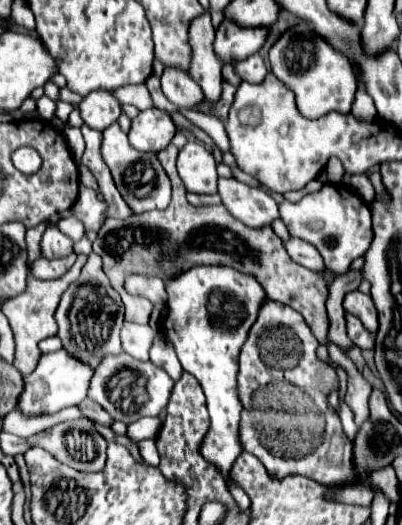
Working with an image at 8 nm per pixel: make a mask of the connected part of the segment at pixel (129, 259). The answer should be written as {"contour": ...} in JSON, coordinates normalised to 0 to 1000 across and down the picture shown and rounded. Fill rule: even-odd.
{"contour":[[[430,274],[391,290],[391,301],[400,305],[430,350],[425,389],[410,400],[356,404],[316,419],[266,415],[241,446],[241,457],[231,461],[231,480],[256,491],[256,518],[266,522],[276,545],[296,556],[311,579],[311,610],[366,617],[376,594],[376,575],[366,568],[331,564],[311,552],[311,530],[321,522],[351,522],[366,530],[396,526],[400,533],[430,533],[465,510],[480,510],[485,503],[555,503],[595,510],[604,518],[634,518],[634,526],[644,526],[644,537],[664,556],[664,568],[709,575],[724,587],[734,587],[759,606],[784,644],[799,648],[799,655],[808,655],[818,613],[808,590],[813,545],[803,522],[774,518],[729,499],[699,453],[674,434],[614,434],[609,427],[595,427],[595,419],[585,419],[555,389],[500,396],[475,392],[460,377],[460,354],[435,320],[440,290],[445,286]]]}

